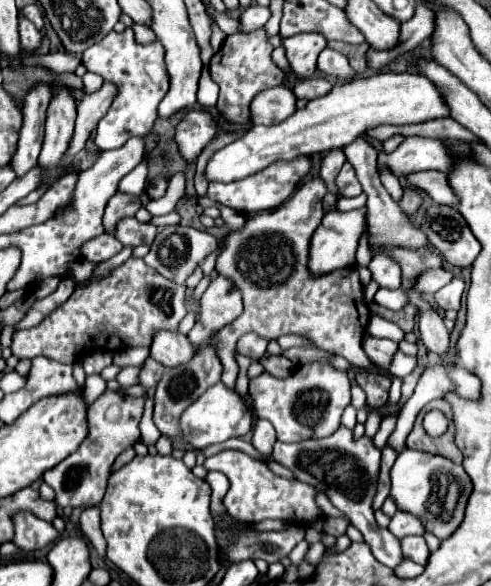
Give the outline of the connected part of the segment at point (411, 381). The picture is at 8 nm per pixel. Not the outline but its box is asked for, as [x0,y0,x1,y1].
[398,366,425,409]

